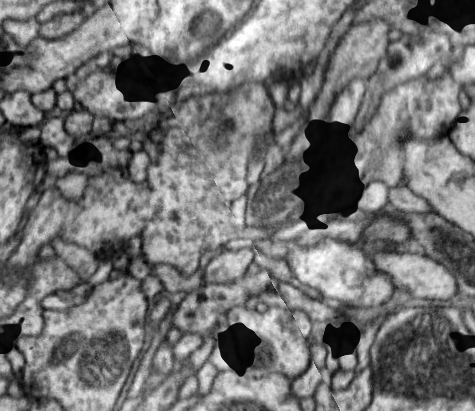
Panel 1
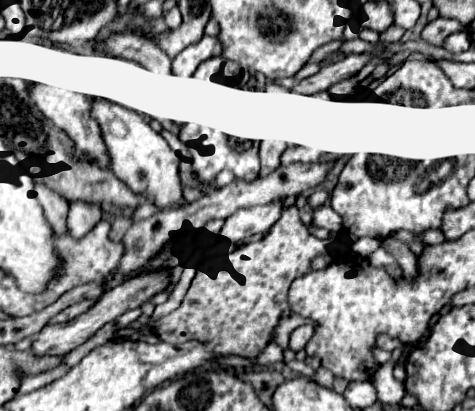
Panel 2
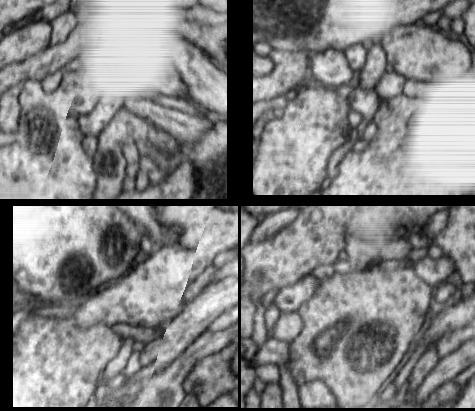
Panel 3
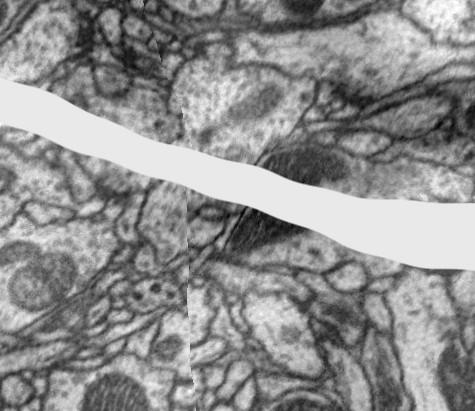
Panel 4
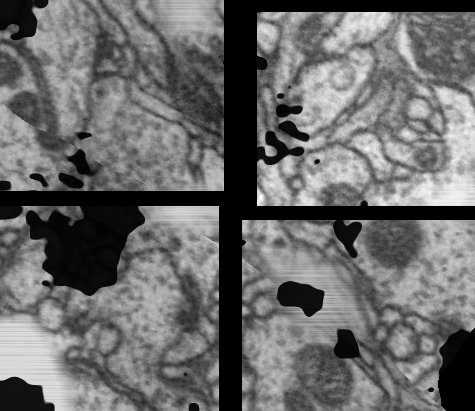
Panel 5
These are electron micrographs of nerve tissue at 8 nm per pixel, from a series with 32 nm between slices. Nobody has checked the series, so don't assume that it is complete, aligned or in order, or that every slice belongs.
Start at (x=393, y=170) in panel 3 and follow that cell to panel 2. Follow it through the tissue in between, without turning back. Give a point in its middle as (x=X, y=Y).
(x=349, y=302)

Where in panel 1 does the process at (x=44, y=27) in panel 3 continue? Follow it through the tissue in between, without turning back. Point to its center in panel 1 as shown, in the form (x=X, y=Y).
(x=225, y=269)

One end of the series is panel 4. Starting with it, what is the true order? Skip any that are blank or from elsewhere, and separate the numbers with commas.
4, 1, 5, 2, 3

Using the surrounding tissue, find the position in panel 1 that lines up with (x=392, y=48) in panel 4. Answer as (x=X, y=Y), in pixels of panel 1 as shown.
(x=300, y=9)

